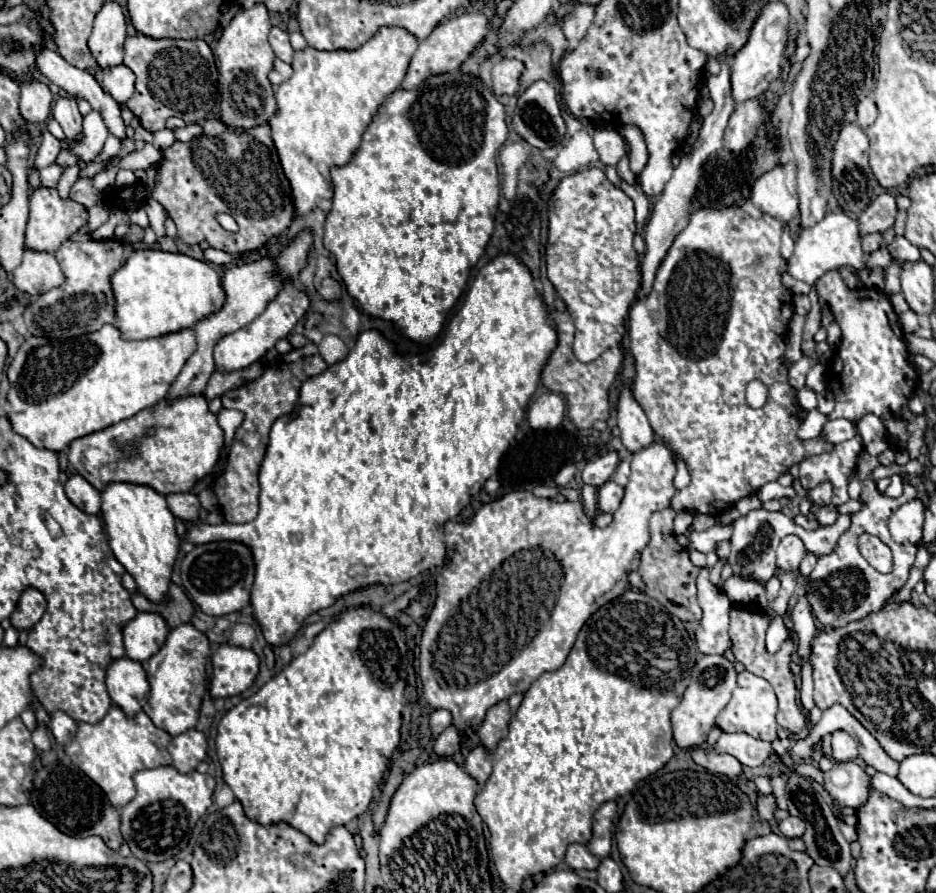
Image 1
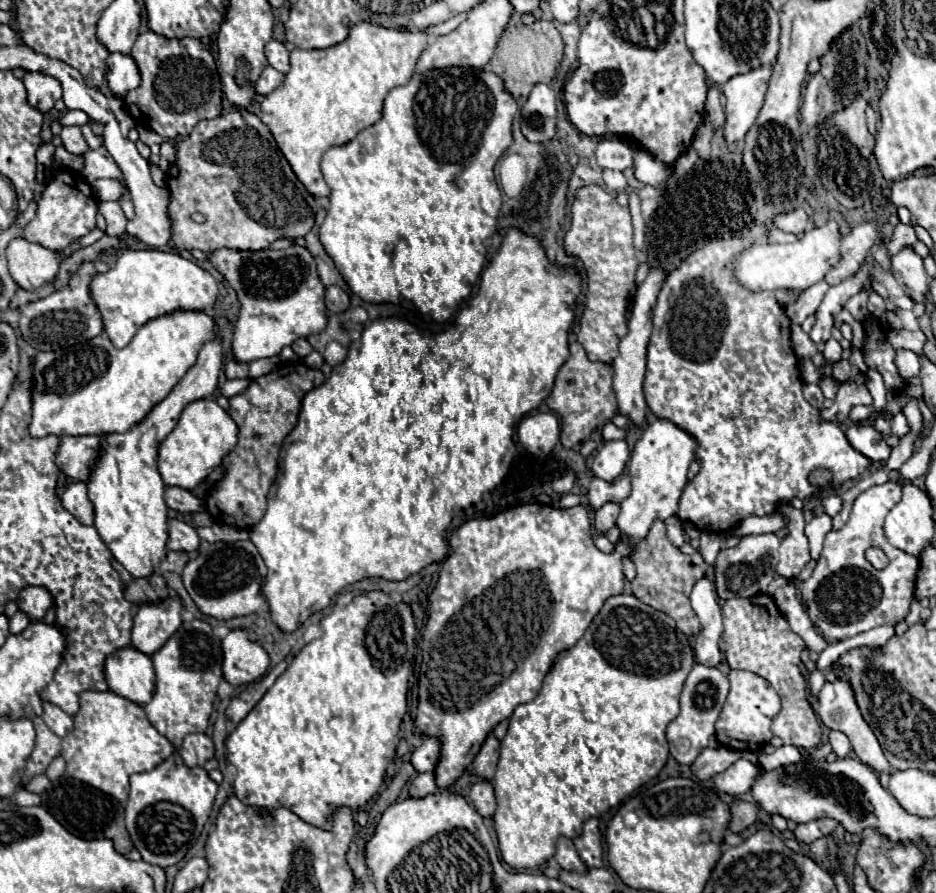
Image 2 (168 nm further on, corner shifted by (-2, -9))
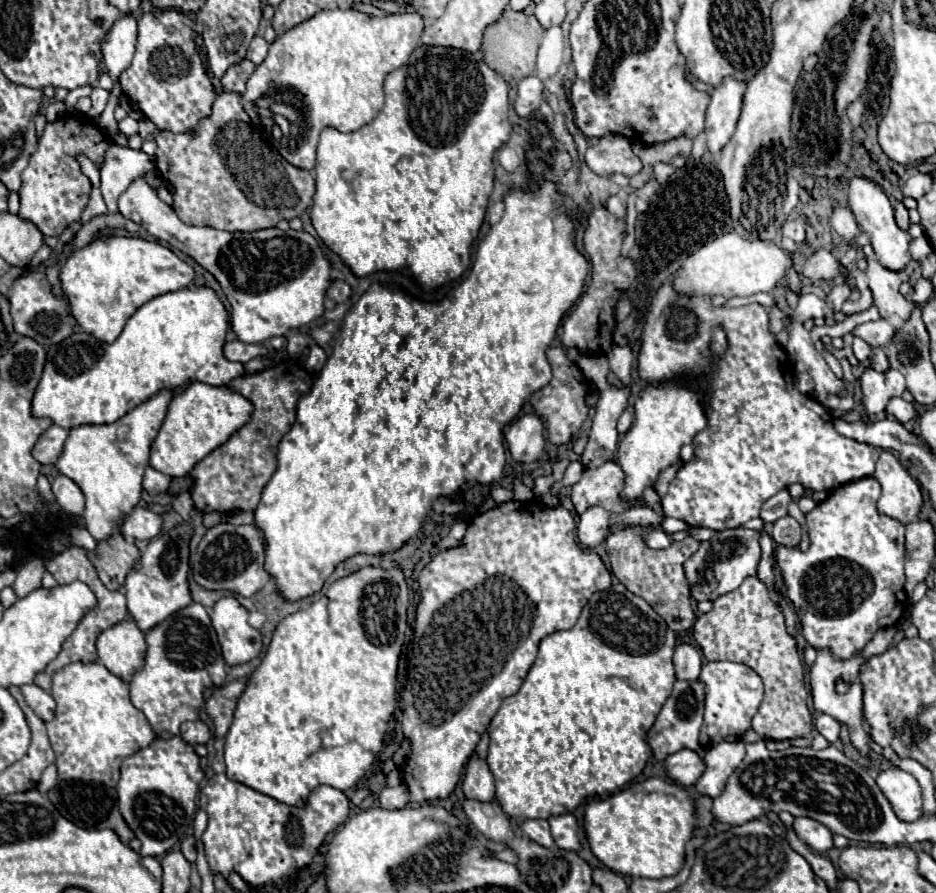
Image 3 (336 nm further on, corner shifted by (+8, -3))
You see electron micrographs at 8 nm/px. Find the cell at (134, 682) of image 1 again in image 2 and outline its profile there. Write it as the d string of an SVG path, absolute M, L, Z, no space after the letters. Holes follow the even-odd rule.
M124 648L106 658L104 666L108 688L122 698L144 706L152 700L154 674L152 660L138 650Z

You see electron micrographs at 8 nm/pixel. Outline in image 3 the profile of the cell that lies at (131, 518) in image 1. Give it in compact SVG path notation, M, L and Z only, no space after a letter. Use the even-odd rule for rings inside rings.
M166 390L142 402L112 424L80 424L68 430L62 454L54 466L60 474L72 478L82 488L86 496L82 518L86 520L88 532L96 540L114 534L114 520L118 520L122 512L130 512L130 508L138 506L142 498L142 472L148 466L150 446L164 422L170 398L172 392Z

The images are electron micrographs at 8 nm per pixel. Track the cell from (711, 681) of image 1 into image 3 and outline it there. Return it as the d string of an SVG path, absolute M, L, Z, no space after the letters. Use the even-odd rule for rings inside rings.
M676 680L670 698L662 706L654 726L646 734L646 742L652 748L652 754L656 760L664 760L666 756L678 752L678 750L700 750L698 734L702 728L702 714L704 714L704 686L702 682L682 682Z

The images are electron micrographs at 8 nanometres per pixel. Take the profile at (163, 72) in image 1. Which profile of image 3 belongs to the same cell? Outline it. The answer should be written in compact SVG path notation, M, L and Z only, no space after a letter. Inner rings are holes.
M176 8L154 10L138 20L136 52L130 66L120 74L120 84L158 130L194 132L198 122L212 112L216 94L196 50L194 34L194 20Z

